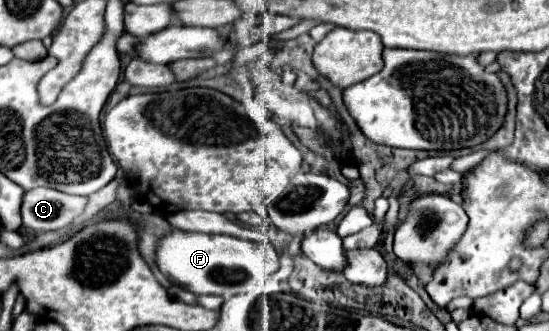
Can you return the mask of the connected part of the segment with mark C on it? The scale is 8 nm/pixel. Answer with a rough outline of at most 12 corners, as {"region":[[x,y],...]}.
{"region":[[32,188],[22,224],[60,230],[82,214],[84,196]]}

